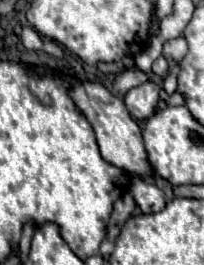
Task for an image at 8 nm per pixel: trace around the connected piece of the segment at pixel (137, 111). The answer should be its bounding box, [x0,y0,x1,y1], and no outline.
[124,82,160,120]

